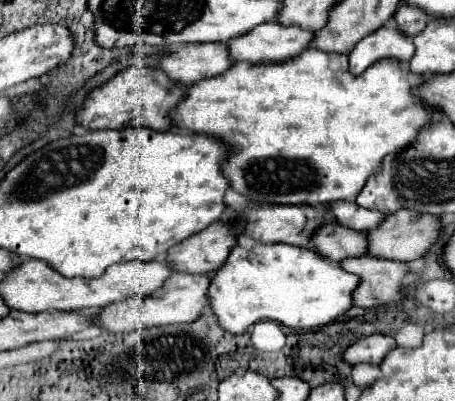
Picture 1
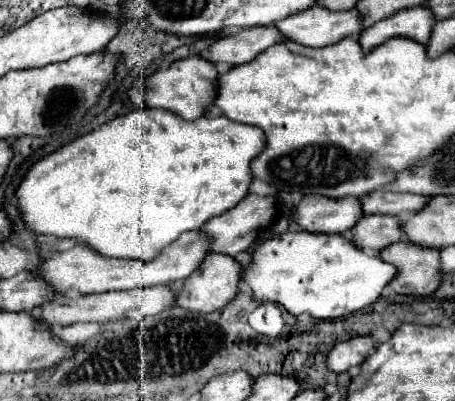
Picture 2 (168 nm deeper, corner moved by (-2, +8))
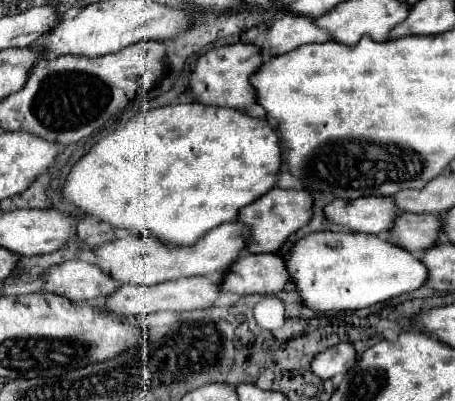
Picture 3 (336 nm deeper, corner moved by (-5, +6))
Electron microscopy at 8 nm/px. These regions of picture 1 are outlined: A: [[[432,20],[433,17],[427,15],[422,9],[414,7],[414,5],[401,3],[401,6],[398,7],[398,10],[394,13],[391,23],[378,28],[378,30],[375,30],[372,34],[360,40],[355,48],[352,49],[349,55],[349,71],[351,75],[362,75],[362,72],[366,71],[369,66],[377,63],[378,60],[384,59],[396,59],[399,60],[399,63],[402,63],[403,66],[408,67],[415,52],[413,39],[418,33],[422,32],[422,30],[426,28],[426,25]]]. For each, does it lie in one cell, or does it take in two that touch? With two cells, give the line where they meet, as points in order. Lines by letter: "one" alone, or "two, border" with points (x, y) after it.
A: two, border (391, 22), (402, 32), (412, 39)

